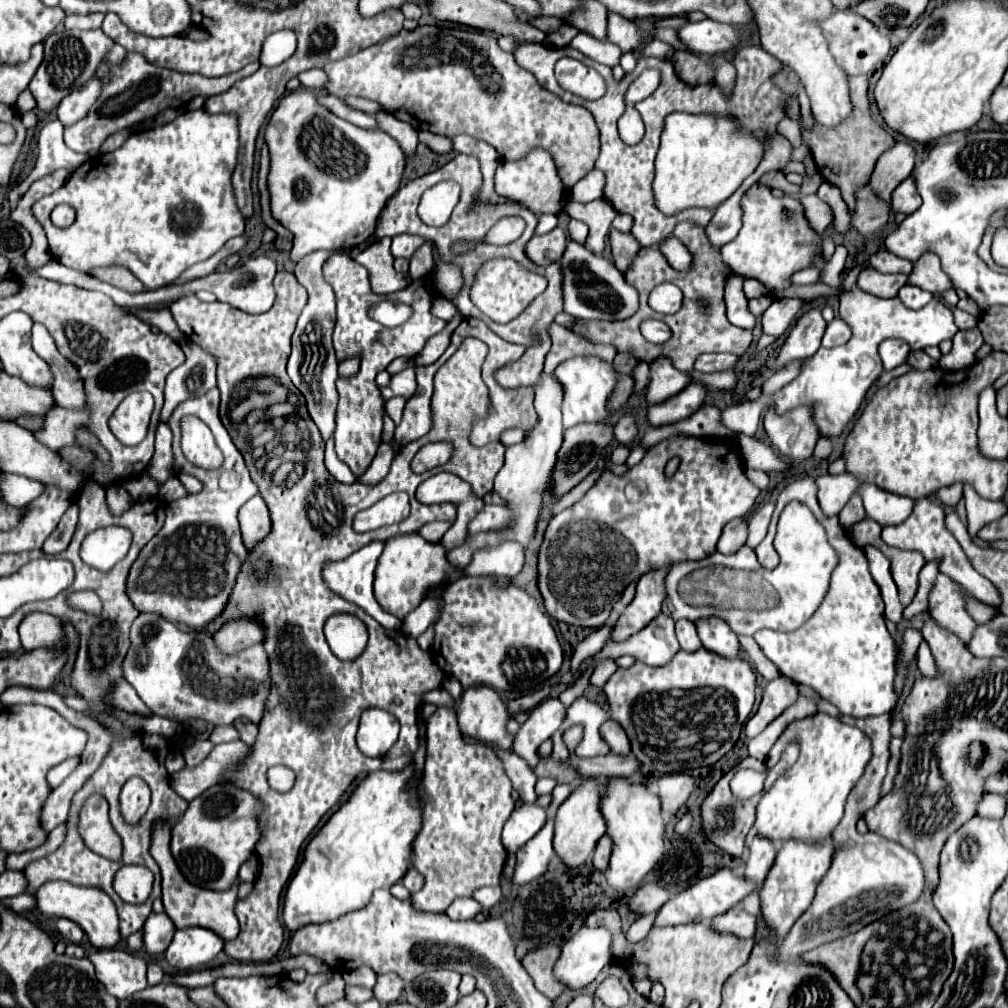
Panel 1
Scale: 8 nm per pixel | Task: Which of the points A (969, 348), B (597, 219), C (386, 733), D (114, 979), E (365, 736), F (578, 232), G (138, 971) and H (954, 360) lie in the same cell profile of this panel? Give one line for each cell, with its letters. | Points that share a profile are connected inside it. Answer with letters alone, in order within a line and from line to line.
A H
B
C E
D G
F

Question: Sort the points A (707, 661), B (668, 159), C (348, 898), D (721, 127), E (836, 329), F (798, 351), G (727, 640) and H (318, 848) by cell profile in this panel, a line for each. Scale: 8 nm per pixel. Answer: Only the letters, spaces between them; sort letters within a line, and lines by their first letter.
A
B D
C H
E
F
G

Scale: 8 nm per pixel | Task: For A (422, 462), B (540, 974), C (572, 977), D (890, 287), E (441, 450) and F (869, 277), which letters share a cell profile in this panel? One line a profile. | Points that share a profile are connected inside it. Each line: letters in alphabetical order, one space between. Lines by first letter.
A E
B
C
D F

